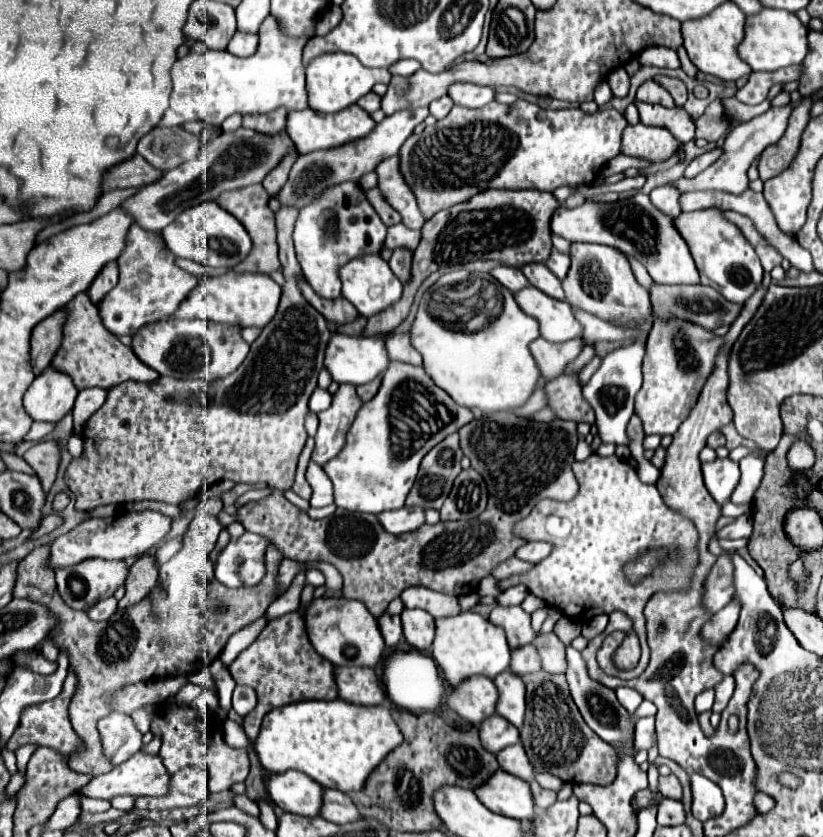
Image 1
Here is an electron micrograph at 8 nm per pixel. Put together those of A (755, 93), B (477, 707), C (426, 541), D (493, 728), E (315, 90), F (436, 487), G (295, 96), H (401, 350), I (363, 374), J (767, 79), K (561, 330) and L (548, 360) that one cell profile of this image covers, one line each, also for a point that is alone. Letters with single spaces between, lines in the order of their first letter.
A J
B
C
D
E
F
G
H
I
K
L

